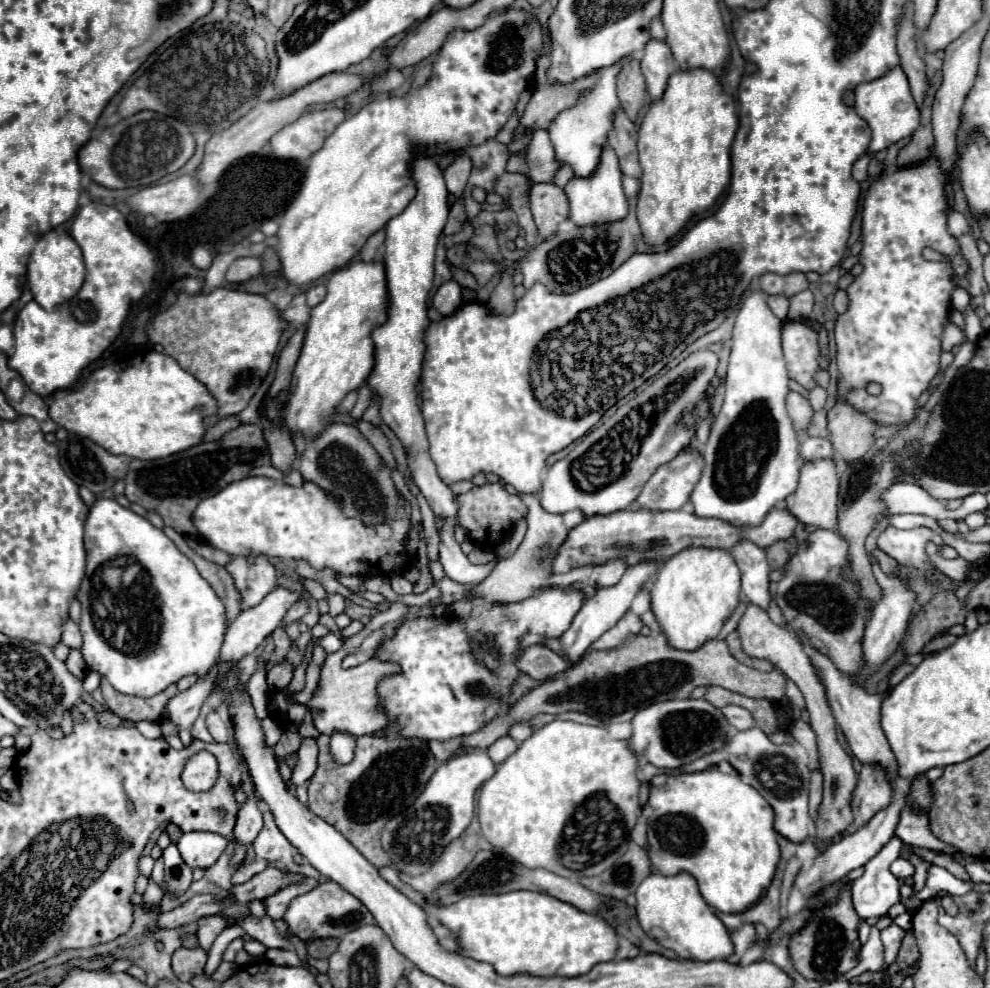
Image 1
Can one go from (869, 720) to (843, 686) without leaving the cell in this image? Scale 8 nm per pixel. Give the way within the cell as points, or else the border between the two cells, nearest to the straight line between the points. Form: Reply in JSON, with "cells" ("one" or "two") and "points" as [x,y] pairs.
{"cells":"one","points":[[849,708]]}

